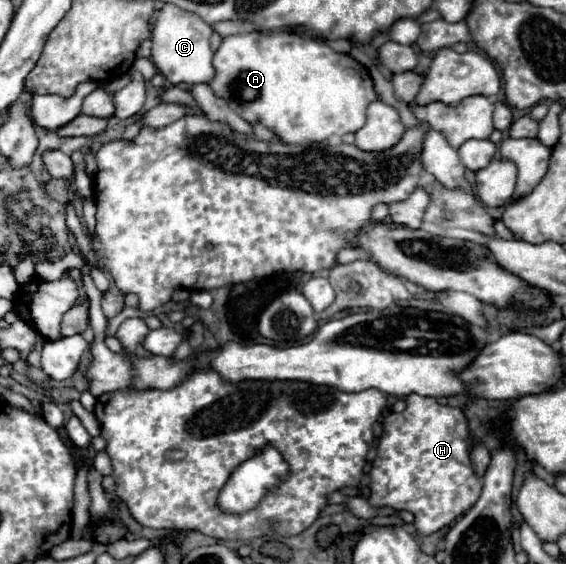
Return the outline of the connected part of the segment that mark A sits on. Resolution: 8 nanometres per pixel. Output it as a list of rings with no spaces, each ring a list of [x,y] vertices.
[[[254,31],[254,33],[248,33],[248,35],[228,35],[228,37],[222,37],[222,43],[220,43],[218,51],[214,53],[214,67],[216,67],[216,77],[210,83],[210,87],[214,89],[214,93],[218,93],[220,97],[226,97],[228,105],[242,119],[246,119],[248,123],[256,123],[256,121],[262,123],[280,141],[286,141],[286,143],[304,143],[304,141],[312,143],[312,141],[324,141],[330,135],[356,133],[364,125],[364,121],[366,121],[366,109],[368,109],[368,105],[378,99],[378,95],[374,91],[374,83],[370,79],[370,73],[368,73],[368,69],[362,63],[358,63],[356,59],[352,59],[346,53],[336,53],[334,49],[330,49],[328,45],[324,45],[320,41],[314,41],[314,39],[308,39],[308,37],[302,37],[302,35],[294,35],[294,33],[284,33],[284,31],[272,31],[272,35],[262,35],[262,31]]]

